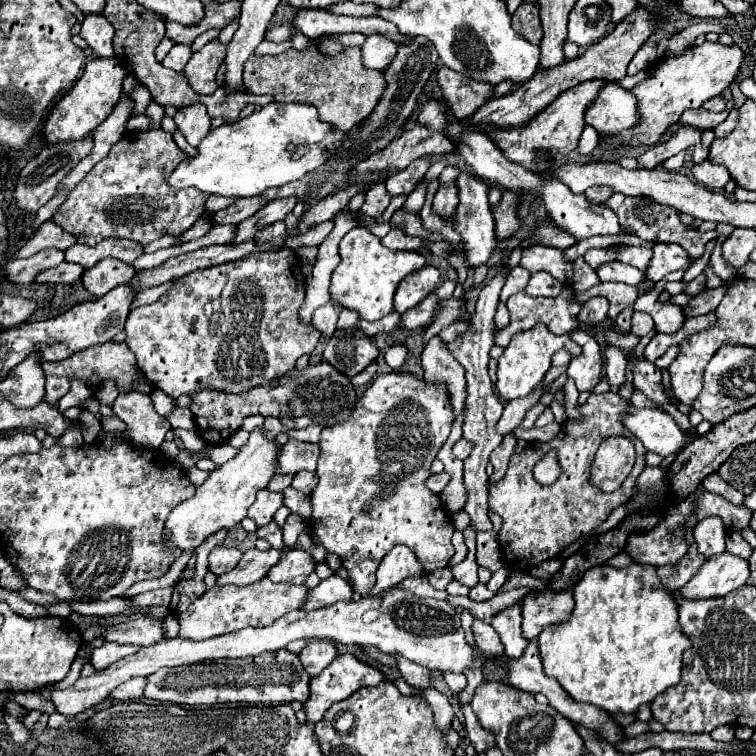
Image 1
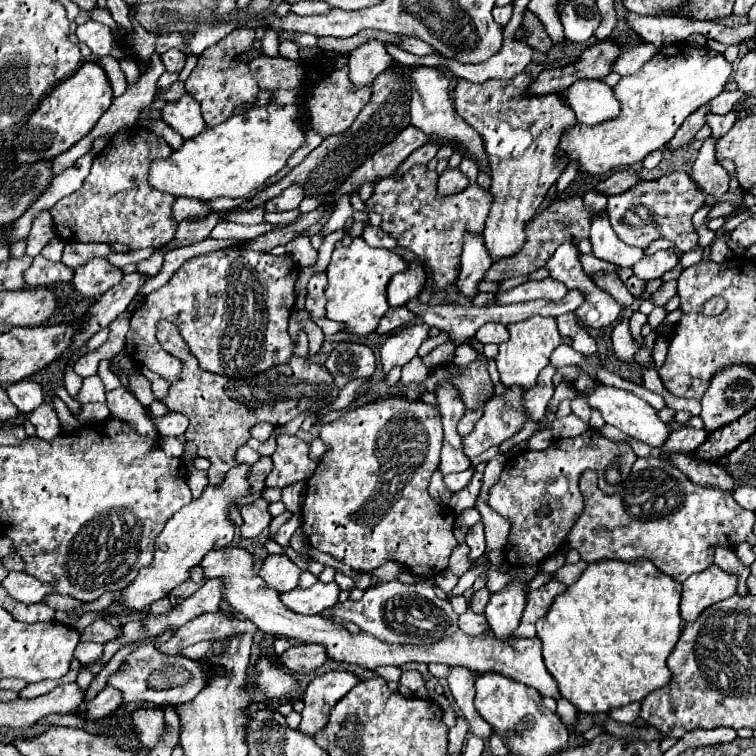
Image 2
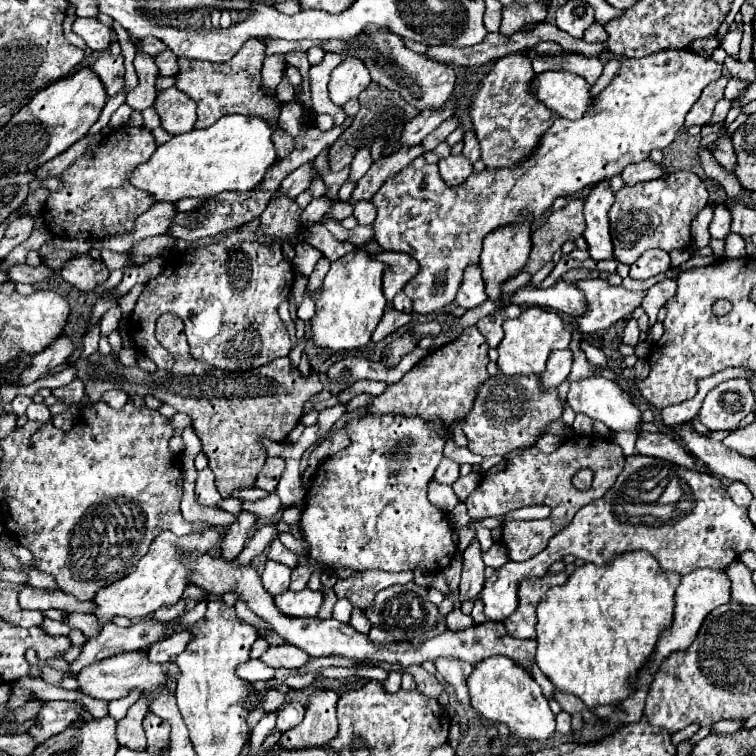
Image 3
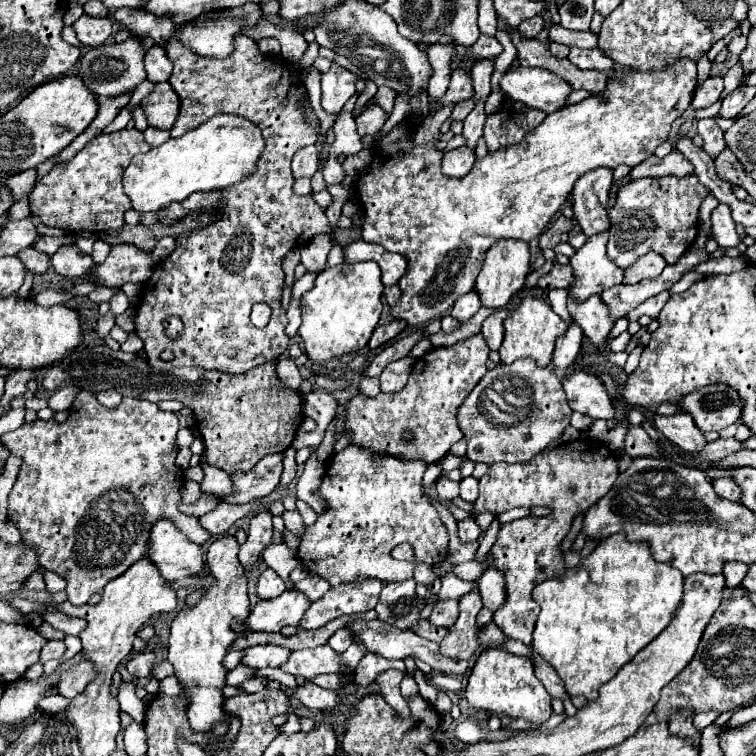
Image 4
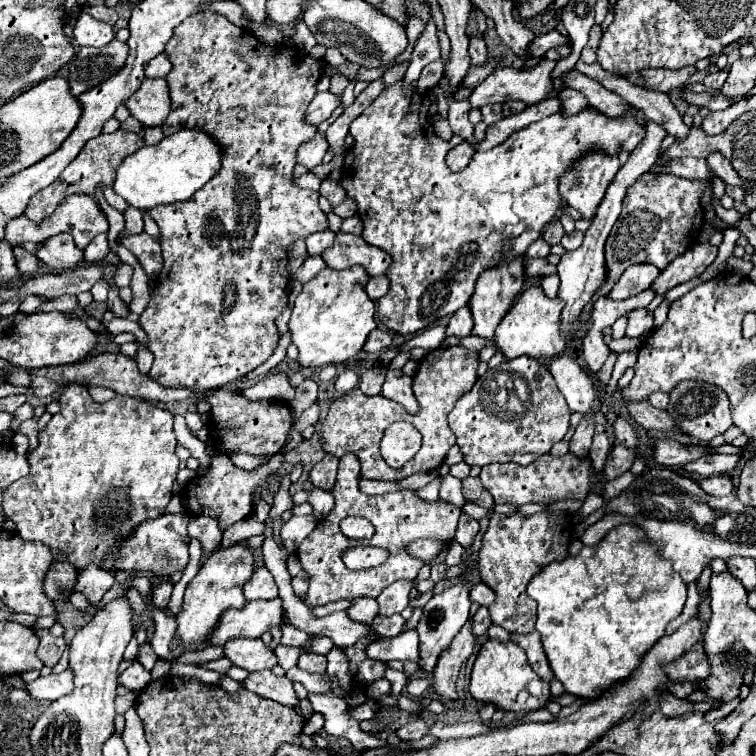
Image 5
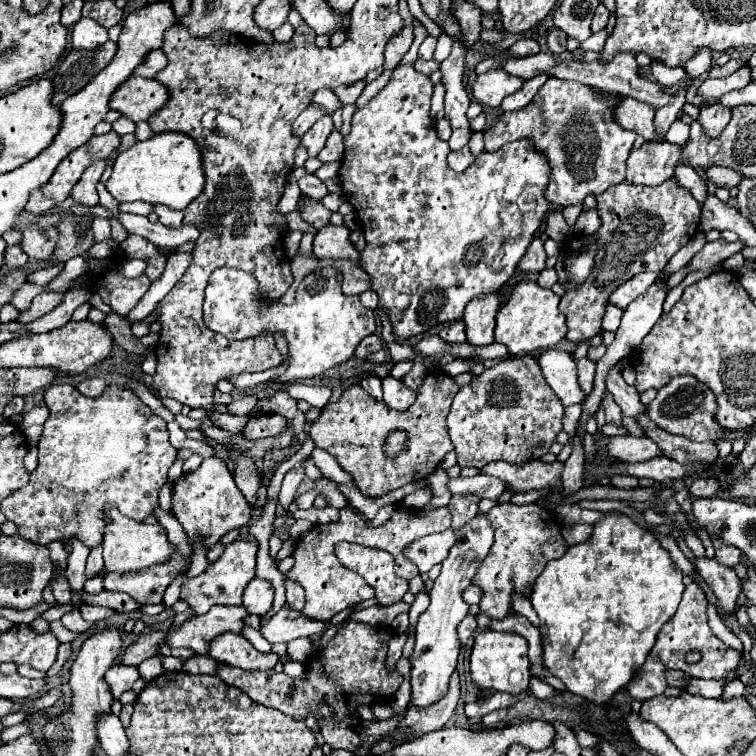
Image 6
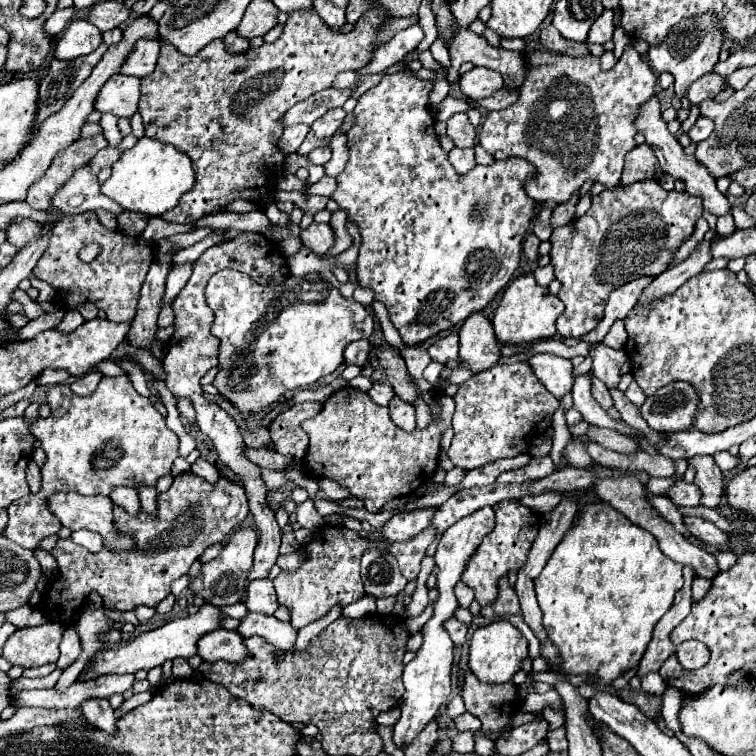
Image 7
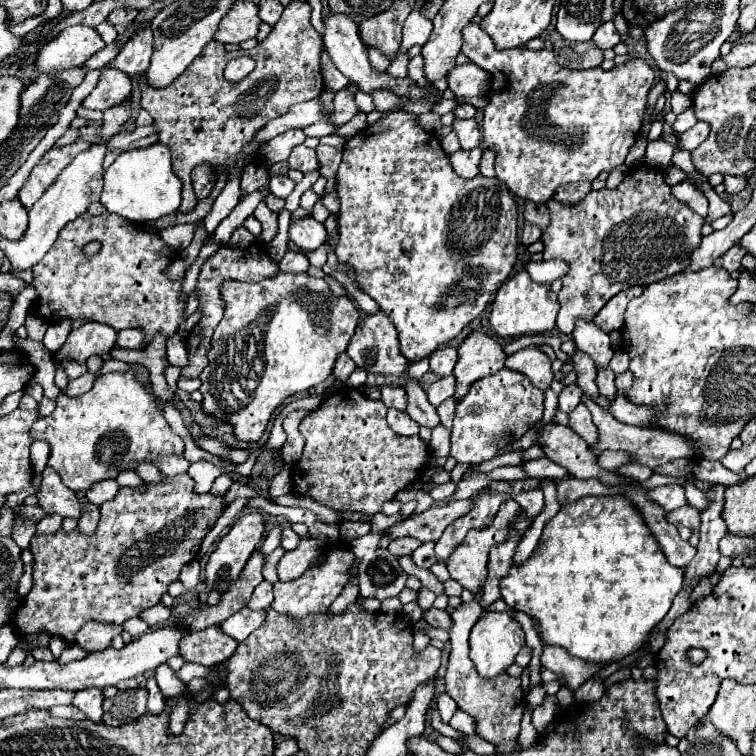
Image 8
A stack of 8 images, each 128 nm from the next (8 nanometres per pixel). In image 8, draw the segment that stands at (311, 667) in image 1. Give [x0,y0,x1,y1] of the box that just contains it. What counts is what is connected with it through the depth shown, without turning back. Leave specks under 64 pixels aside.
[178,626,238,666]

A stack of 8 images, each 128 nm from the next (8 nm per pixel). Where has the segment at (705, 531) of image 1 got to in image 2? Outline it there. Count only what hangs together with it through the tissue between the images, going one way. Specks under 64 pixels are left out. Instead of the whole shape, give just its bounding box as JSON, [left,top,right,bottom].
[714,548,750,596]

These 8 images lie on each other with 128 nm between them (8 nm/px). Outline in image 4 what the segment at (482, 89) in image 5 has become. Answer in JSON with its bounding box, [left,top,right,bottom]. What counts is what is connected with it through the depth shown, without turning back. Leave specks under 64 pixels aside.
[450,68,572,120]

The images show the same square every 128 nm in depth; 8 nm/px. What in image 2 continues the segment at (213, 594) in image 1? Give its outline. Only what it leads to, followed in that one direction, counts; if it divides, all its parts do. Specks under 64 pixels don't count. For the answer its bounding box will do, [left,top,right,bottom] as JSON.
[158,612,256,656]

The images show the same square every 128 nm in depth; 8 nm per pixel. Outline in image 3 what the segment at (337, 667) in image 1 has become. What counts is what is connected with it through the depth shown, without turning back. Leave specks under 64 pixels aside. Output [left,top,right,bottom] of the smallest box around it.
[276,690,338,750]

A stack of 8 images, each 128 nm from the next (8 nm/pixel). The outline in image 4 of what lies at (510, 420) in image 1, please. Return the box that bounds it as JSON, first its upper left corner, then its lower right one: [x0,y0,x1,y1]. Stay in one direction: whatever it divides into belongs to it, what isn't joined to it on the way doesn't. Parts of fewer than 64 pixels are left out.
[552,322,582,368]

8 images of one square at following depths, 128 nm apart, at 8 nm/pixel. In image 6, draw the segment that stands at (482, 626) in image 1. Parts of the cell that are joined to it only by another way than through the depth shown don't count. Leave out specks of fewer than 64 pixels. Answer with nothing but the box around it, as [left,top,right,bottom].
[410,514,494,708]

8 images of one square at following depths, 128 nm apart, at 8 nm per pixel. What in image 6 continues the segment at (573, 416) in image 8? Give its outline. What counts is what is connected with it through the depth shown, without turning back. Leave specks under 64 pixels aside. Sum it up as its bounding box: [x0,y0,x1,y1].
[608,436,660,462]

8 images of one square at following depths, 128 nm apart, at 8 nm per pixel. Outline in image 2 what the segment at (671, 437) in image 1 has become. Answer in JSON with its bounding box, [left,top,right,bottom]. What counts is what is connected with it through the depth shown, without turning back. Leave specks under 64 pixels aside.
[584,382,670,448]

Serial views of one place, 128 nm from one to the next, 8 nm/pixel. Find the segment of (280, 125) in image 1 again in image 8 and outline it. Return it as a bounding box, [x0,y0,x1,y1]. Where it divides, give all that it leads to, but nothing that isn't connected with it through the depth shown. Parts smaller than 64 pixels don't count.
[100,144,182,222]

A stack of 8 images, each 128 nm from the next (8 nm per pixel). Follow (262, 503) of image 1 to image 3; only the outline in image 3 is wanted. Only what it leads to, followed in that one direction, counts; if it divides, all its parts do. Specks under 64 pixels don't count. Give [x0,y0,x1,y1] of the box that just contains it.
[220,512,256,560]

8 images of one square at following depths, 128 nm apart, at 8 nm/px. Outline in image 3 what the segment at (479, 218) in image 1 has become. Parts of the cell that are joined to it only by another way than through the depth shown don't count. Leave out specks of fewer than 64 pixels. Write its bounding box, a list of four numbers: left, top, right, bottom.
[456,130,486,310]

